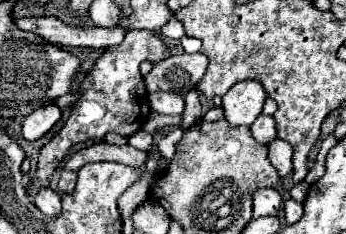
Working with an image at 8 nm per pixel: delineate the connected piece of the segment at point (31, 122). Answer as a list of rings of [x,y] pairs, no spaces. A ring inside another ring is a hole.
[[[54,103],[32,111],[24,119],[24,123],[22,123],[22,135],[24,135],[24,139],[28,139],[28,141],[40,139],[44,133],[48,133],[52,129],[52,125],[58,119],[60,119],[60,109]]]

